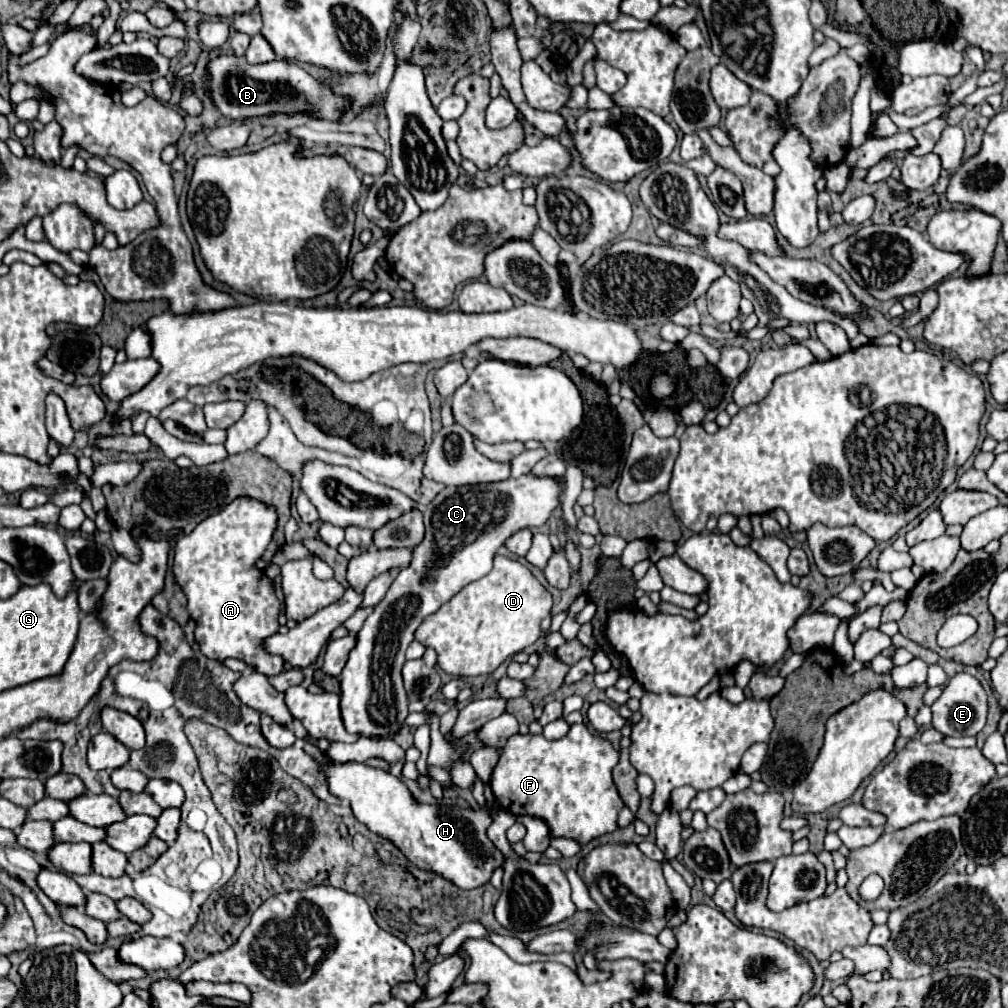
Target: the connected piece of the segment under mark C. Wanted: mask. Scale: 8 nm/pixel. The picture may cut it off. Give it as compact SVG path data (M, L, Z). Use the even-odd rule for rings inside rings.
M522 475L518 479L506 479L500 483L480 483L480 485L464 485L464 487L446 487L440 491L426 507L422 507L426 537L414 547L414 559L410 567L398 573L394 583L390 585L386 597L374 607L374 611L364 621L362 629L356 633L356 645L350 651L350 659L342 671L342 719L348 733L356 733L362 737L386 737L390 733L398 733L408 717L408 697L402 685L402 667L406 663L406 649L414 641L414 631L428 615L434 615L438 607L442 607L448 599L452 599L466 583L472 583L492 569L492 559L500 545L520 529L542 527L550 513L558 505L558 497L564 485L558 479L550 477L532 477Z

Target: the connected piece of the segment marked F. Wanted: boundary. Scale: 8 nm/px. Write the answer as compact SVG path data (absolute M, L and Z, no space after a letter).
M572 725L568 735L556 741L548 741L542 735L512 735L504 751L500 753L498 765L492 773L492 789L498 805L512 815L534 815L544 819L552 827L554 837L574 839L578 843L588 843L594 837L604 833L612 833L618 829L618 813L624 807L618 791L612 783L612 769L618 763L618 751L614 751L612 743L602 739L600 735L592 735L586 725Z

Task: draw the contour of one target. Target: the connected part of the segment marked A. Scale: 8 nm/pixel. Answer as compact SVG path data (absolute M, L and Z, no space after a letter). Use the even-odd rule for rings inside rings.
M238 497L230 505L226 505L220 513L198 523L192 533L178 537L174 547L174 567L172 567L176 583L182 587L188 599L190 617L196 621L194 635L200 645L200 651L208 659L216 659L216 661L224 661L228 657L246 661L254 665L258 673L264 673L268 677L278 675L284 669L284 659L278 655L270 655L264 649L264 639L278 633L280 601L274 595L272 579L268 579L266 573L256 567L256 561L262 557L268 543L272 541L276 523L278 523L278 511L274 505L266 505L250 497Z

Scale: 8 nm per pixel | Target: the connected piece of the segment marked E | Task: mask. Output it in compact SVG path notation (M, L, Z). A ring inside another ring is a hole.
M956 673L954 677L948 679L948 683L942 689L942 695L932 703L930 709L932 709L932 727L942 735L952 735L952 737L976 735L986 725L988 697L976 677L968 673Z

